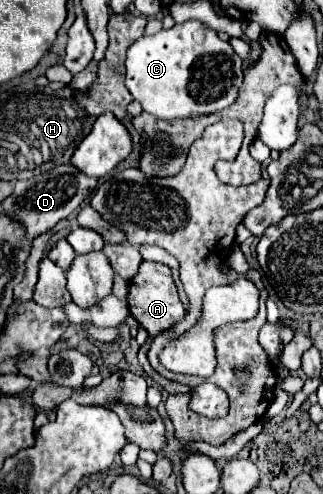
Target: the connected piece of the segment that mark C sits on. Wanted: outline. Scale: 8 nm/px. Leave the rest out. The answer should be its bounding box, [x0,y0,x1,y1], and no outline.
[125,20,243,120]

